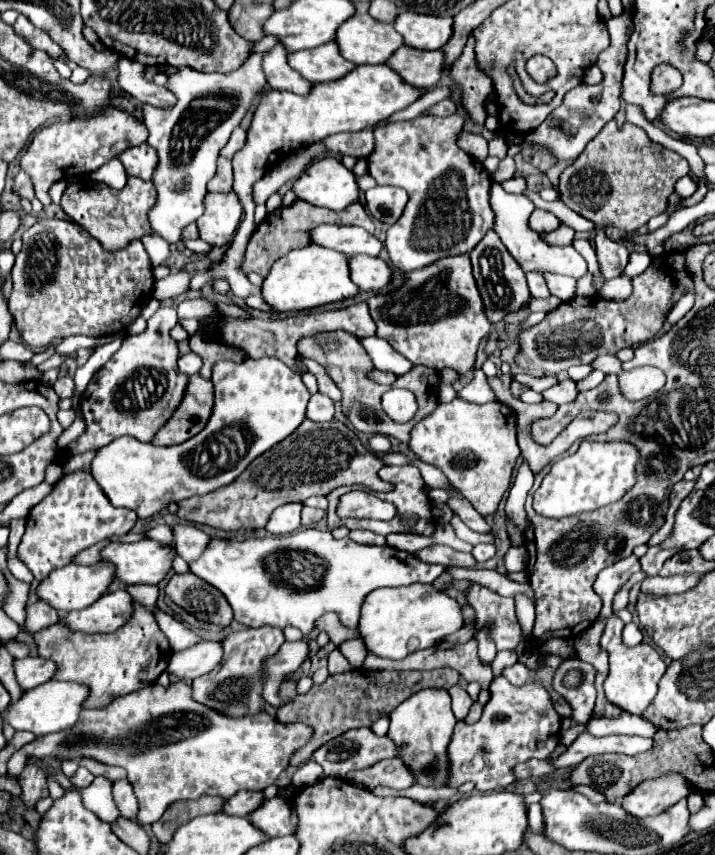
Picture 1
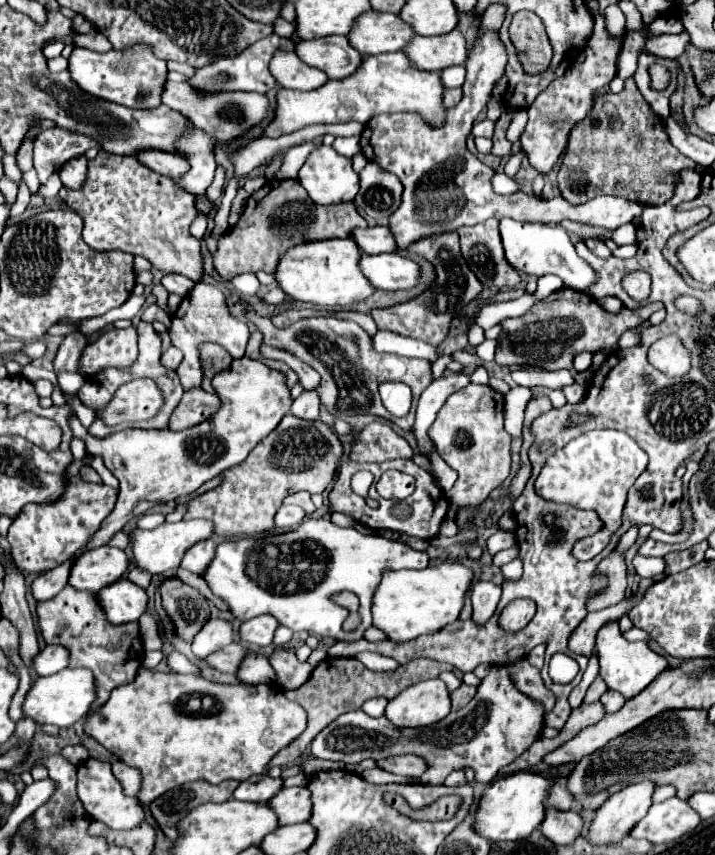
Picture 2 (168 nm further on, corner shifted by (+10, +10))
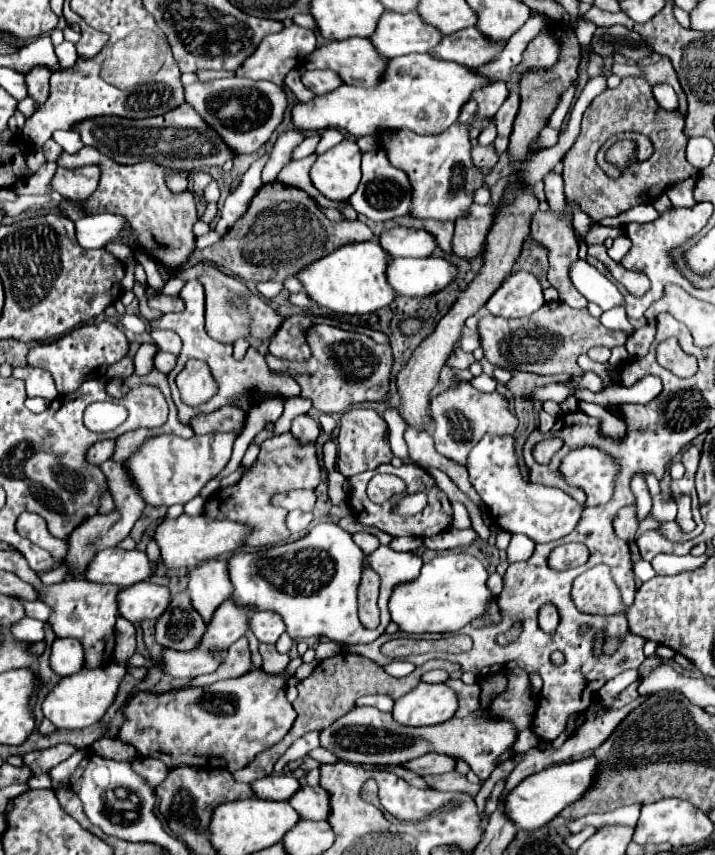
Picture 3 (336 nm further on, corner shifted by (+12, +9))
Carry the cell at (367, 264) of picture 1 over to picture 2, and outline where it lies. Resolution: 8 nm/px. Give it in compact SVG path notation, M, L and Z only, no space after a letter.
M364 254L362 272L380 290L410 290L420 280L420 266L400 254Z

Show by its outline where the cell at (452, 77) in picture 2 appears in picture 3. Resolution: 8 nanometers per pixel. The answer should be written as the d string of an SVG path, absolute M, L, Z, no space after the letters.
M538 13L535 16L532 16L528 21L514 34L506 47L502 49L502 53L490 61L490 63L484 63L480 65L476 71L480 75L484 75L484 79L502 79L502 81L508 81L512 77L512 69L520 63L522 59L522 51L524 47L538 35L542 29L547 15L544 13Z

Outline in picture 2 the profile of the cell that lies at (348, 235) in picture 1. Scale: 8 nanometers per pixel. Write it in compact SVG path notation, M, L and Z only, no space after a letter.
M376 226L376 228L358 228L354 230L356 244L366 254L384 254L384 252L398 252L398 244L394 242L394 234L388 226Z

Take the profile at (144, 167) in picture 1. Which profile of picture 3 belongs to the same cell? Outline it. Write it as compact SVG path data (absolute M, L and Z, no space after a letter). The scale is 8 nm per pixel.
M200 171L199 173L192 175L193 192L196 195L202 195L202 189L210 183L210 179L212 179L212 177L210 177L208 173L204 173L204 171Z

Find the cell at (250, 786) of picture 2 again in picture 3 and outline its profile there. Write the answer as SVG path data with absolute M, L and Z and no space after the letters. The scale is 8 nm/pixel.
M268 775L264 779L258 779L250 783L254 797L266 799L266 801L286 801L296 793L300 783L294 777L288 775Z

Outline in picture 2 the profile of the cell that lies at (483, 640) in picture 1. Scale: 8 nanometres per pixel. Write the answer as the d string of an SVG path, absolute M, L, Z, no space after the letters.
M484 580L474 582L474 586L472 586L472 606L474 606L472 620L476 624L484 624L490 618L496 604L500 602L500 594L502 594L502 590L494 582L484 582Z

